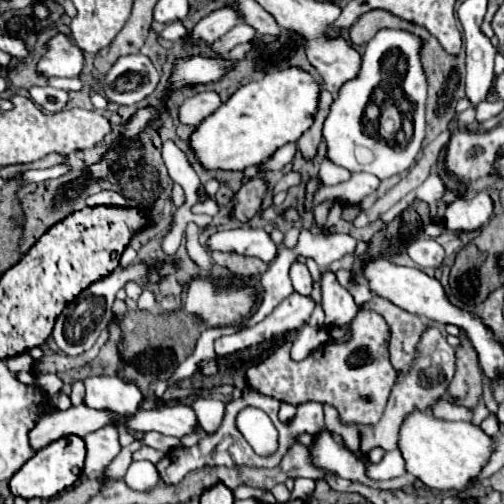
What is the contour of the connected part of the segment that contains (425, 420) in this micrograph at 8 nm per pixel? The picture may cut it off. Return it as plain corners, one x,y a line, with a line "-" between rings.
412,411
400,425
398,449
406,461
406,471
420,479
426,487
436,491
452,491
468,487
488,461
492,451
492,439
472,423
444,421
430,411

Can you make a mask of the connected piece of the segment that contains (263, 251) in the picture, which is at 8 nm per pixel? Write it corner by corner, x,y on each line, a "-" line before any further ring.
240,227
232,231
218,231
208,239
210,251
228,251
240,255
252,255
270,263
278,255
278,245
264,229

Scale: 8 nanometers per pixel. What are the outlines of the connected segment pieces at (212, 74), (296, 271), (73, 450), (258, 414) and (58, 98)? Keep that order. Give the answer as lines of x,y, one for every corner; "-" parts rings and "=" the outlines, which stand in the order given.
216,57
180,59
172,73
172,87
214,83
228,71
228,67
230,67
228,59
216,59
=
296,261
296,263
292,265
292,269
290,269
290,279
292,279
292,287
294,287
296,293
300,293
300,295
304,295
304,297
310,297
310,295
312,295
312,285
314,285
314,281
312,281
312,275
310,275
310,271
308,271
308,267
306,267
304,263
=
62,437
60,441
54,441
50,445
46,445
44,449
36,451
36,457
28,459
20,471
10,479
10,493
14,497
22,497
22,499
52,499
58,493
62,493
64,489
72,487
76,483
76,479
82,473
82,465
84,465
84,441
80,437
=
244,407
236,415
236,429
258,455
272,455
278,448
278,433
272,421
256,407
=
32,87
30,97
38,107
42,107
50,113
62,111
66,101
68,101
66,91
64,89
54,89
54,87

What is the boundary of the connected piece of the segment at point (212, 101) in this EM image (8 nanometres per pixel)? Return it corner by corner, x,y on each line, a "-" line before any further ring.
200,91
192,97
188,97
178,107
178,119
184,125
198,127
208,115
212,115
220,107
220,97
216,91

